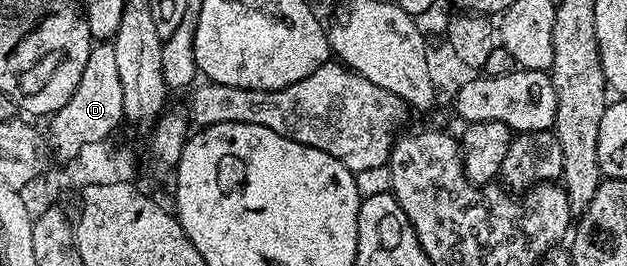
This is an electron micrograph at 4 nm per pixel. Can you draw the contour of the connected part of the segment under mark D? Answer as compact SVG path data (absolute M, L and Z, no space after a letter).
M95 43L80 77L79 85L70 100L49 119L50 128L46 140L51 153L65 162L78 154L86 144L107 141L110 135L125 119L123 112L123 84L117 69L116 52L113 43Z

